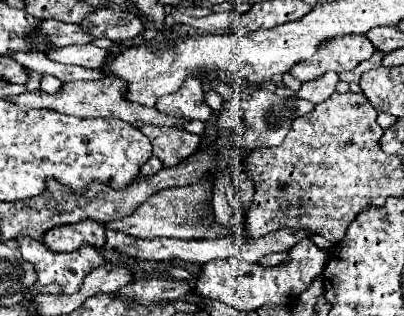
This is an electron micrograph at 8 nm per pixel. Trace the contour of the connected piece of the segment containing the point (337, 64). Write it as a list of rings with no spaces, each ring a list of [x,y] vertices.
[[[337,36],[337,40],[329,40],[329,44],[321,46],[311,60],[301,60],[301,64],[293,66],[289,74],[301,82],[315,80],[329,70],[353,70],[363,60],[369,60],[373,52],[375,48],[367,36]]]

